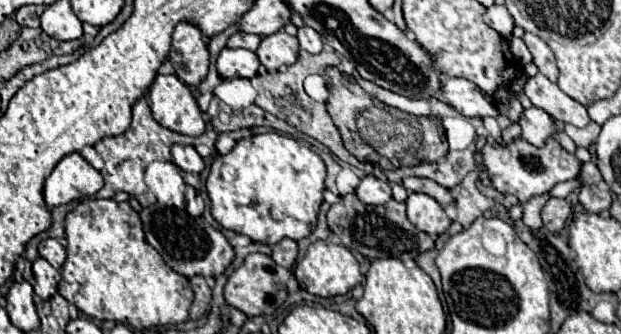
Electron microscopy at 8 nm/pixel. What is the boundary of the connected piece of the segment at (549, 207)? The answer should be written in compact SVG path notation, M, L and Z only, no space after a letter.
M550 198L542 208L542 222L544 228L548 228L550 232L560 232L570 216L572 216L572 208L564 198Z

